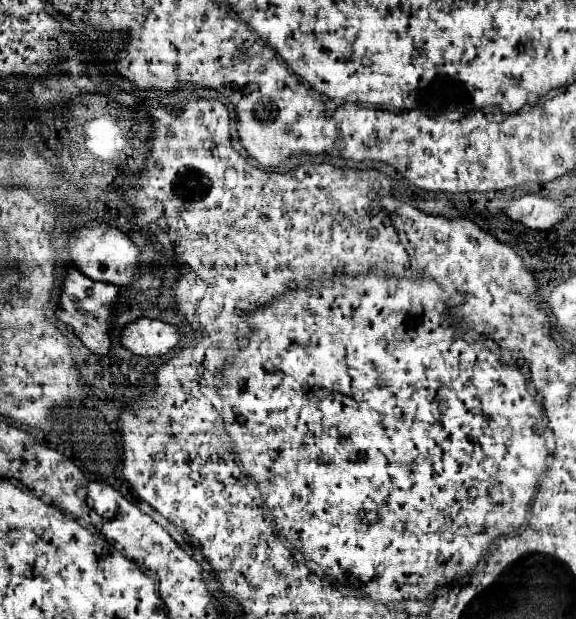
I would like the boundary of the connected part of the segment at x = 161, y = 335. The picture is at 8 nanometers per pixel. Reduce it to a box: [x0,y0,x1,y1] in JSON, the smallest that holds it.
[121,317,181,357]

